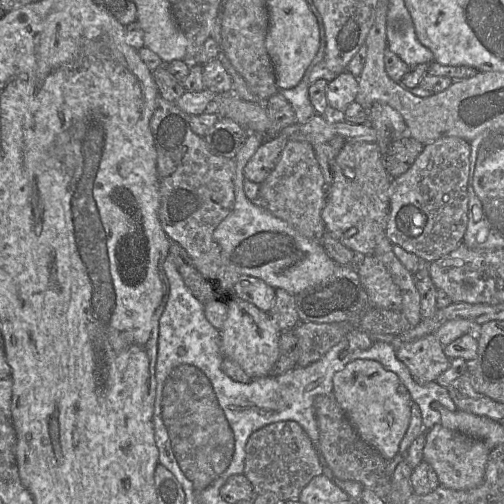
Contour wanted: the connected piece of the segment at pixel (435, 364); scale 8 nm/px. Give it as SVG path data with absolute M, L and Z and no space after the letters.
M435 334L398 343L396 356L409 369L413 379L421 385L435 382L448 369L451 360L445 355L444 347Z

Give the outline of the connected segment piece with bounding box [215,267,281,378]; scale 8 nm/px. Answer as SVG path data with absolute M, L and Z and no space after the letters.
M223 267L219 271L215 291L218 298L222 297L226 301L228 309L226 320L219 331L220 349L224 358L235 362L250 377L265 377L278 360L281 332L271 320L269 313L233 295L232 290L239 277L239 274L224 270Z

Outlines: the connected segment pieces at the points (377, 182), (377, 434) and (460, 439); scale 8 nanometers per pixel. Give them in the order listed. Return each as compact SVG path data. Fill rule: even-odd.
M346 140L335 157L335 172L331 186L327 189L322 220L326 230L341 244L362 257L374 253L377 241L384 235L390 209L390 186L392 178L385 167L385 156L376 142Z
M357 359L334 374L332 392L360 438L385 460L392 460L411 416L412 399L400 378L377 361Z
M436 424L426 432L423 460L435 471L439 485L452 490L470 490L483 483L490 451L479 439Z

